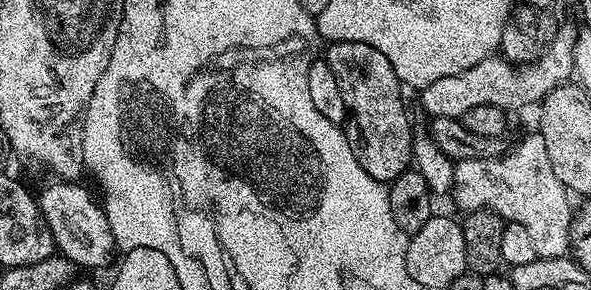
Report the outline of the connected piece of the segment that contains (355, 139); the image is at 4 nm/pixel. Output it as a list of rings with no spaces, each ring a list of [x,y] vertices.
[[[359,42],[328,43],[329,51],[323,60],[335,72],[335,84],[339,84],[339,96],[343,96],[347,121],[343,126],[343,138],[348,142],[355,160],[377,182],[388,184],[410,169],[414,161],[414,127],[409,127],[409,114],[405,111],[405,98],[401,95],[403,84],[391,68],[391,60],[375,48],[367,48]]]

